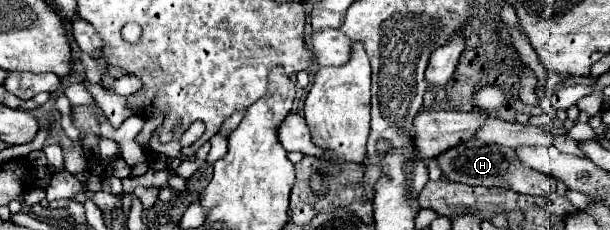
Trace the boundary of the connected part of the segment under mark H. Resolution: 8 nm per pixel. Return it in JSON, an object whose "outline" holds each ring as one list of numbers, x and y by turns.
{"outline":[[478,140,464,142,456,148,450,148,438,156,438,164,442,168,442,176,452,182,464,182,468,186,492,186,492,188,510,188,518,194,530,196,548,196,556,190,554,180,550,176,542,176,538,170,526,168,518,156,514,156,514,148,498,146,498,144,478,144]]}

